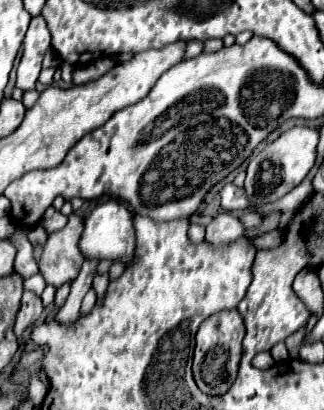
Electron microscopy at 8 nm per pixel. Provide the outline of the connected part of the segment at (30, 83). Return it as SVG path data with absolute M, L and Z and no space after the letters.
M32 18L30 28L24 38L24 52L18 64L18 80L16 86L26 90L35 88L42 70L44 52L50 49L51 36L44 18Z

